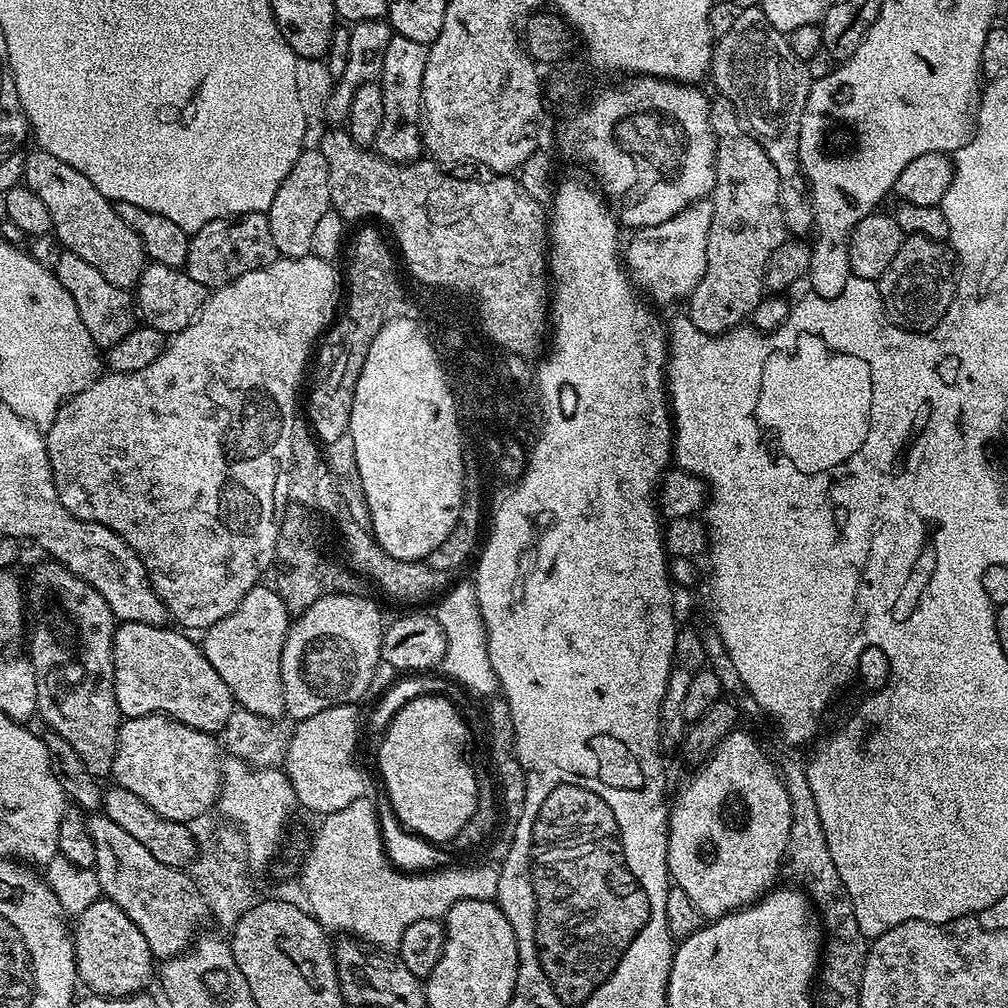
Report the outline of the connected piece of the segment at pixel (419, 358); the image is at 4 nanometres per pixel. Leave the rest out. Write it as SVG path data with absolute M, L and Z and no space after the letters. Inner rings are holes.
M400 321L400 323L388 325L388 328L384 325L380 327L374 342L370 342L366 362L362 362L362 374L358 374L358 386L354 390L354 402L350 414L346 417L346 424L348 424L347 435L354 438L361 488L365 492L372 519L372 535L375 536L382 550L386 554L390 554L391 558L427 561L428 555L434 550L438 550L438 546L442 546L442 542L446 542L446 534L450 534L450 530L454 530L458 519L458 509L466 499L466 487L462 485L460 478L460 445L451 396L448 396L448 389L444 386L444 379L440 375L440 367L436 364L432 350L424 339L419 337L419 332L413 328L413 324Z

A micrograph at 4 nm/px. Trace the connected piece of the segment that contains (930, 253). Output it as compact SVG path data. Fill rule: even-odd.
M905 235L898 254L894 254L894 262L890 262L890 266L881 274L878 287L885 313L893 324L915 326L920 330L935 328L937 322L946 314L946 310L956 293L954 256L949 245L938 240L931 240L925 236Z

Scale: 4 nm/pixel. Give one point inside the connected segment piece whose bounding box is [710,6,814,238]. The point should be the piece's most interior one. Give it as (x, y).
(753, 67)

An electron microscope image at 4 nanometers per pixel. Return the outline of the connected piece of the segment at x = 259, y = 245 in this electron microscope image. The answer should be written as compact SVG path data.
M247 212L237 216L223 216L206 222L206 226L195 229L188 241L188 257L184 268L194 278L194 282L202 282L202 286L215 290L242 278L242 274L250 274L250 270L258 270L262 266L270 266L278 259L274 246L274 238L270 235L270 222L267 215L262 212Z

